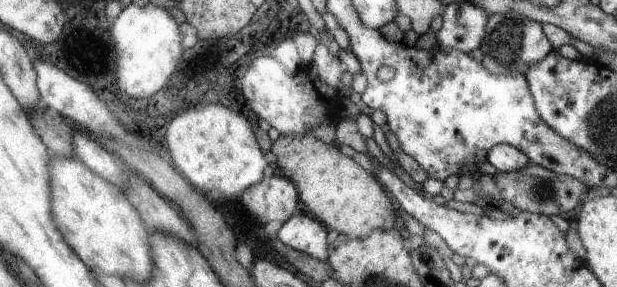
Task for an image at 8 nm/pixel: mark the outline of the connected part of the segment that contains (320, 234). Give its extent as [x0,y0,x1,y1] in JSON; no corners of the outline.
[277,212,327,262]

